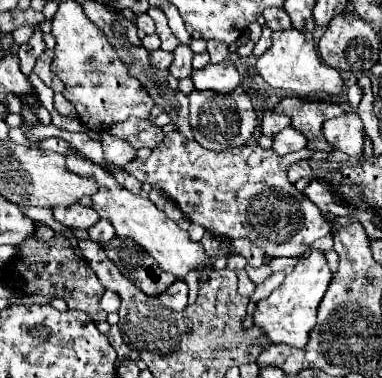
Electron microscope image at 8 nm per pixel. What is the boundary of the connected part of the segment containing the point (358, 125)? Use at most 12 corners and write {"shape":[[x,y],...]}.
{"shape":[[352,84],[348,112],[326,120],[324,138],[358,158],[364,152],[364,124],[356,114],[362,90]]}

